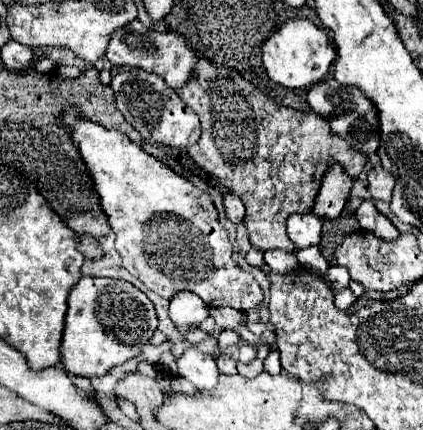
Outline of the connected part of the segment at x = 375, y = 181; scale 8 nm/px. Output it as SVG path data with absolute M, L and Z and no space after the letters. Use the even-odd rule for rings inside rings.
M373 167L367 173L367 189L373 195L373 199L381 199L381 201L389 203L393 185L395 185L395 179L387 171L383 171L381 167Z

